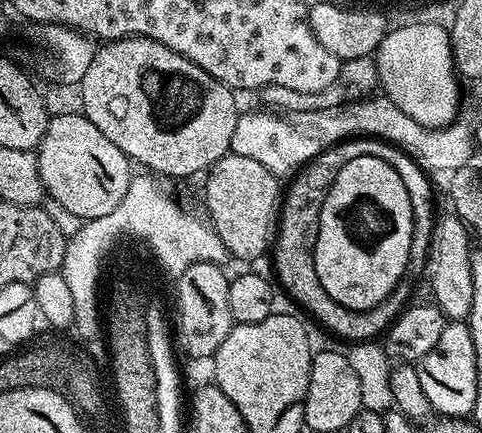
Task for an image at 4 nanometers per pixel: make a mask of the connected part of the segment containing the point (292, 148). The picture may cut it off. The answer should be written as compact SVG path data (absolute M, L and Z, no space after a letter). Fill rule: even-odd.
M243 111L239 115L236 131L232 134L230 151L236 153L240 158L252 158L252 162L260 162L260 166L264 166L264 170L268 170L276 177L294 177L312 157L318 155L319 141L309 131L299 127L297 123L294 125L289 124L286 120L281 120L281 118L286 118L273 111L258 111L260 112Z

